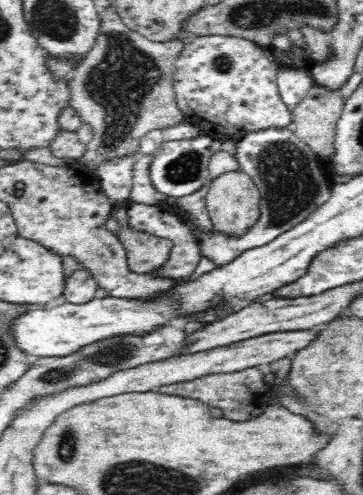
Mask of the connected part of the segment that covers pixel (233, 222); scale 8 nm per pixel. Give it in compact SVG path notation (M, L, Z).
M241 170L227 172L210 183L206 196L206 208L215 231L236 239L255 226L261 215L260 200L262 196L249 175Z

